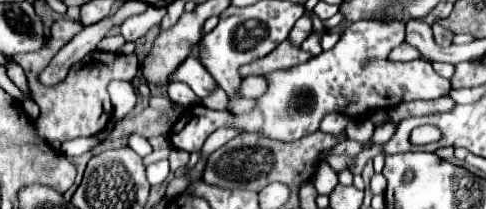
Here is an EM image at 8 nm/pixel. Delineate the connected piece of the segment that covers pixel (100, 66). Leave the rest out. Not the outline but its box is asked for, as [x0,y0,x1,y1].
[17,18,139,142]

